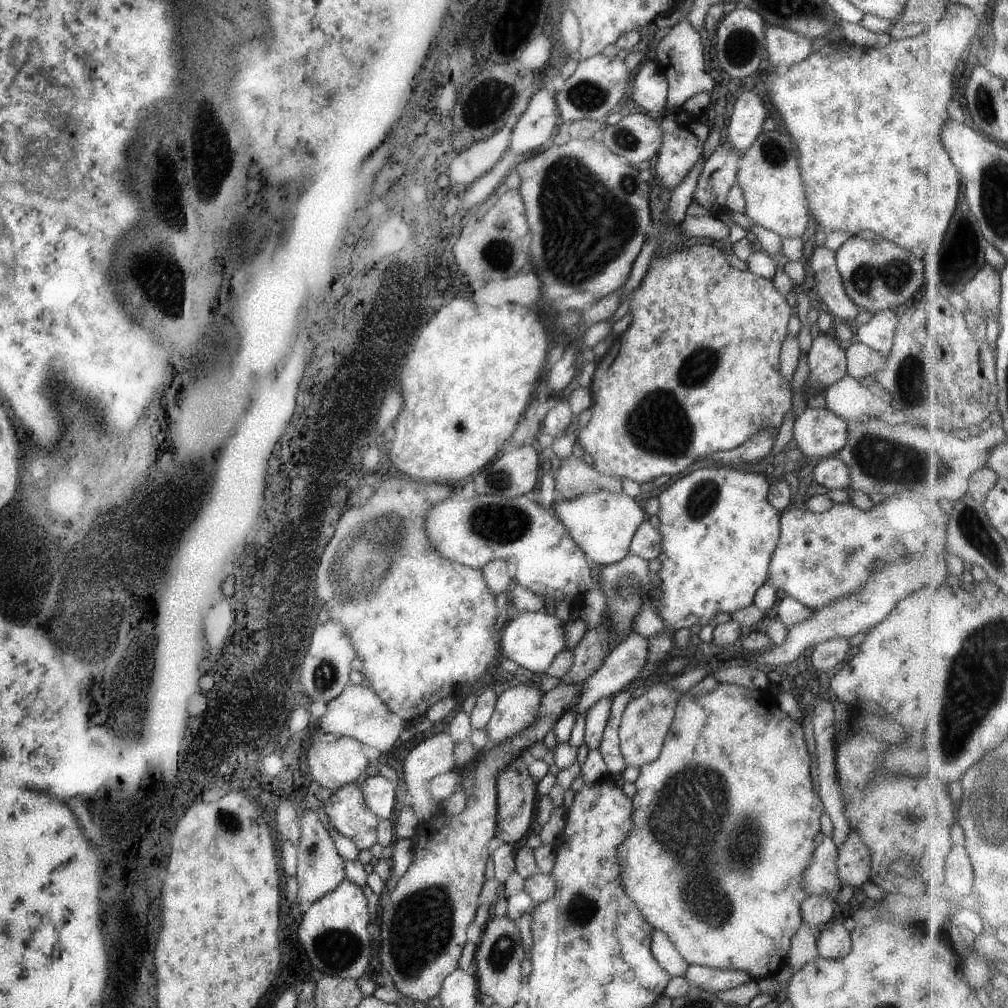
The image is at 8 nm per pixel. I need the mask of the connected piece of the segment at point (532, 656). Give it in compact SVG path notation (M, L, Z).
M550 608L519 613L516 618L509 618L500 631L499 651L505 658L513 660L515 664L532 673L546 672L547 667L553 662L553 657L566 648L564 626Z

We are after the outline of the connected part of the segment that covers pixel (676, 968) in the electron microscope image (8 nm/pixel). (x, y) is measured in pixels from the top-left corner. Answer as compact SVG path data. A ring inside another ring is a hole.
M653 929L650 938L650 951L659 966L667 972L670 977L683 976L688 964L677 952L673 943L661 930Z

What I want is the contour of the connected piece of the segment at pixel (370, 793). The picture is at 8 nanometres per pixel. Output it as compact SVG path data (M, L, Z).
M373 774L365 778L360 785L361 792L364 796L367 808L379 820L389 818L395 806L395 786L396 783L391 783L379 774Z

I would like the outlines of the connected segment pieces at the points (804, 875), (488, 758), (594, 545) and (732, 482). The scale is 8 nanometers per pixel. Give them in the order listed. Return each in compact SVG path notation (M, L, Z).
M823 837L813 849L810 863L801 873L800 884L808 895L817 895L835 900L840 891L836 871L836 844L831 837Z
M565 680L553 682L544 690L540 698L540 705L534 721L523 732L510 737L502 744L493 747L483 756L479 756L471 763L475 767L473 773L473 795L466 798L466 808L460 814L450 818L441 815L432 818L425 824L417 827L413 838L411 864L405 869L401 878L390 890L389 904L381 910L381 964L384 972L390 976L393 987L399 994L409 997L413 1001L426 1002L437 996L443 979L453 970L457 969L457 959L461 949L467 942L466 930L473 920L478 905L478 894L485 880L485 860L491 853L487 844L494 837L496 829L497 803L496 803L496 776L513 759L525 754L528 746L541 741L545 733L553 728L554 722L567 709L573 708L580 695L581 683L567 683Z
M600 490L574 499L555 495L550 511L569 532L573 542L584 552L594 567L613 564L628 552L631 537L642 520L647 519L633 497L624 493Z
M714 465L714 467L710 468L706 467L693 470L686 476L677 478L677 480L675 480L673 484L670 483L665 490L656 492L659 503L657 514L659 527L657 530L661 535L661 552L656 558L661 562L661 568L654 576L653 589L651 590L649 598L653 601L653 609L656 614L663 620L664 624L671 626L674 632L679 630L679 628L689 628L693 626L693 624L706 625L710 621L710 618L717 613L731 614L734 610L751 604L755 591L766 582L768 562L779 536L778 520L780 517L780 512L775 510L766 499L769 488L770 485L762 474Z

